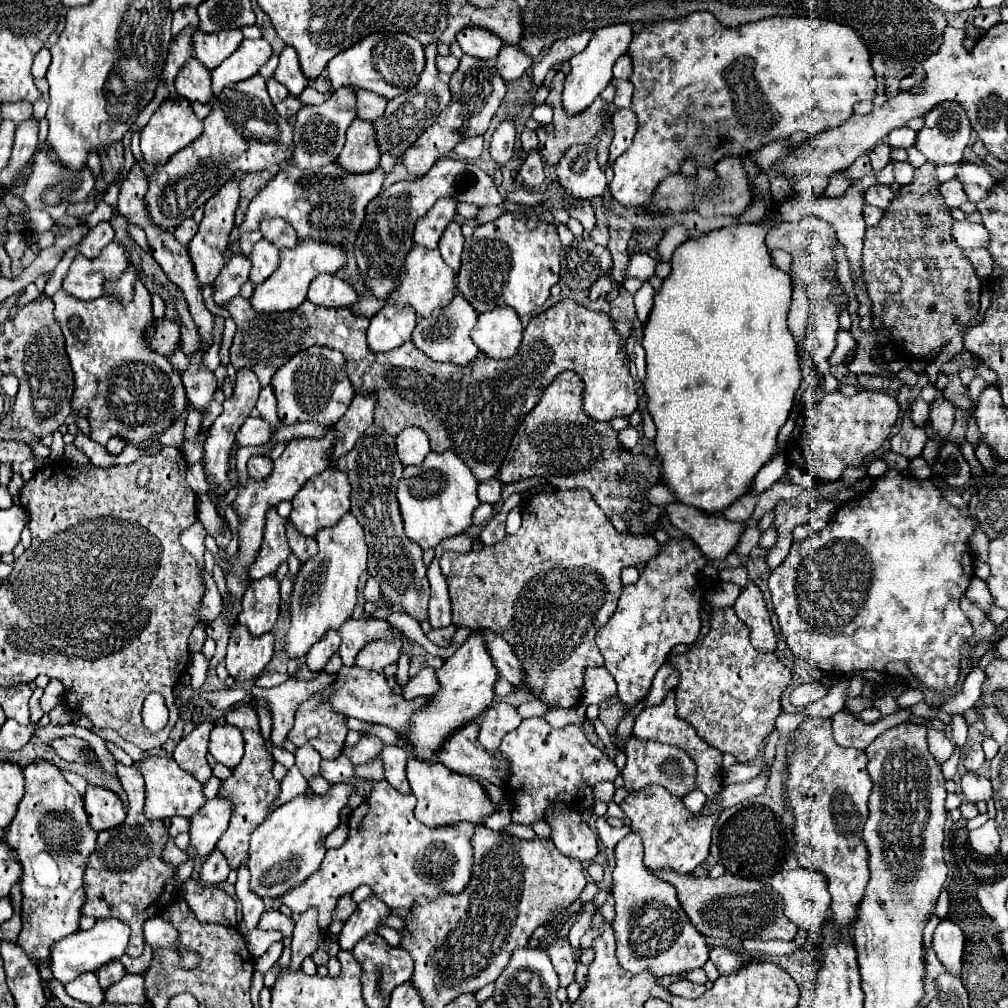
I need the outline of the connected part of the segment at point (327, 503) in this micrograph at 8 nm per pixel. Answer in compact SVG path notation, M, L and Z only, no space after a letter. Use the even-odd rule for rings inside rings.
M327 468L319 476L313 476L311 480L307 480L307 484L295 494L295 498L291 500L293 510L291 510L289 522L295 526L295 530L299 530L299 534L313 538L317 530L335 526L349 512L351 508L349 492L351 492L351 486L347 482L347 474L343 470Z

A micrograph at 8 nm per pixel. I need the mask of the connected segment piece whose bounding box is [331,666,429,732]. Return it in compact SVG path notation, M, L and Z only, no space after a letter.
M343 666L337 680L335 680L335 694L331 696L331 704L335 712L345 714L347 718L359 718L365 722L375 722L375 724L385 724L393 728L395 732L407 732L407 720L411 718L411 712L417 712L427 704L429 698L417 696L415 700L405 700L403 696L395 694L391 686L387 684L385 676L379 672L371 672L359 666L347 668Z

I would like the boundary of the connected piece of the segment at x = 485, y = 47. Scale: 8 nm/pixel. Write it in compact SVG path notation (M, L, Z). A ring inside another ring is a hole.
M483 28L461 30L457 36L457 42L467 56L475 56L481 60L495 58L499 54L499 48L503 46L503 42L495 34L483 30Z

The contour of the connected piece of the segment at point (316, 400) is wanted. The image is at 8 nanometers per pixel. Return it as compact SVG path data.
M311 346L295 354L271 380L277 396L279 420L283 424L313 420L319 424L335 424L349 408L355 390L345 374L345 358L339 350L327 346Z

